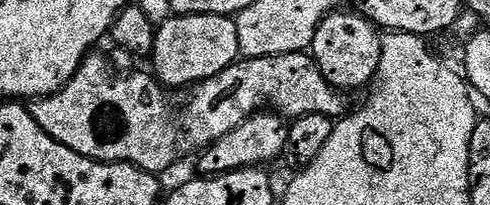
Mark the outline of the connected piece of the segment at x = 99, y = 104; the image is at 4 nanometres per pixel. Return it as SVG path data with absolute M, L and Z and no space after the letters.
M91 52L81 61L75 76L71 76L71 80L67 80L59 92L32 103L35 124L39 124L47 136L59 140L59 144L67 144L71 152L79 152L79 156L94 158L97 162L129 162L149 174L164 175L164 170L171 169L180 158L188 154L200 155L208 146L227 136L227 132L237 128L243 120L258 113L264 107L261 106L264 102L270 102L273 105L270 107L276 113L289 120L312 114L337 120L347 110L346 95L333 87L323 72L319 72L317 61L309 52L245 58L228 66L223 72L196 83L192 88L177 88L172 92L152 73L144 74L140 68L118 73L104 53L97 53Z

